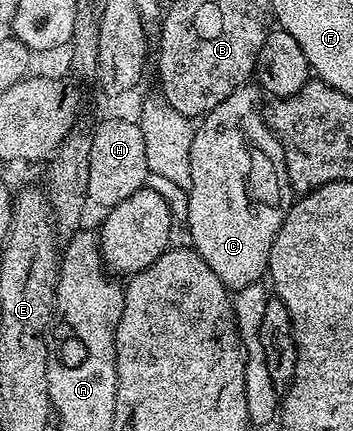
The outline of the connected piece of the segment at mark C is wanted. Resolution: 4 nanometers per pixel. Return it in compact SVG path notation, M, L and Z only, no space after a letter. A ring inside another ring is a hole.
M245 86L234 90L234 94L230 94L230 98L226 98L226 102L218 102L218 106L214 106L214 110L199 121L190 145L190 173L193 184L187 191L189 212L186 219L188 236L192 239L190 244L194 251L200 255L202 262L206 262L206 266L210 266L210 270L214 270L214 274L218 276L225 288L229 290L239 290L265 279L268 271L268 259L270 258L270 246L274 242L274 238L278 234L278 230L282 226L289 208L294 203L294 193L292 191L292 184L288 180L284 151L280 145L280 140L268 128L268 121L265 113L262 111L262 104L260 108L260 96L262 97L261 89L256 86Z

